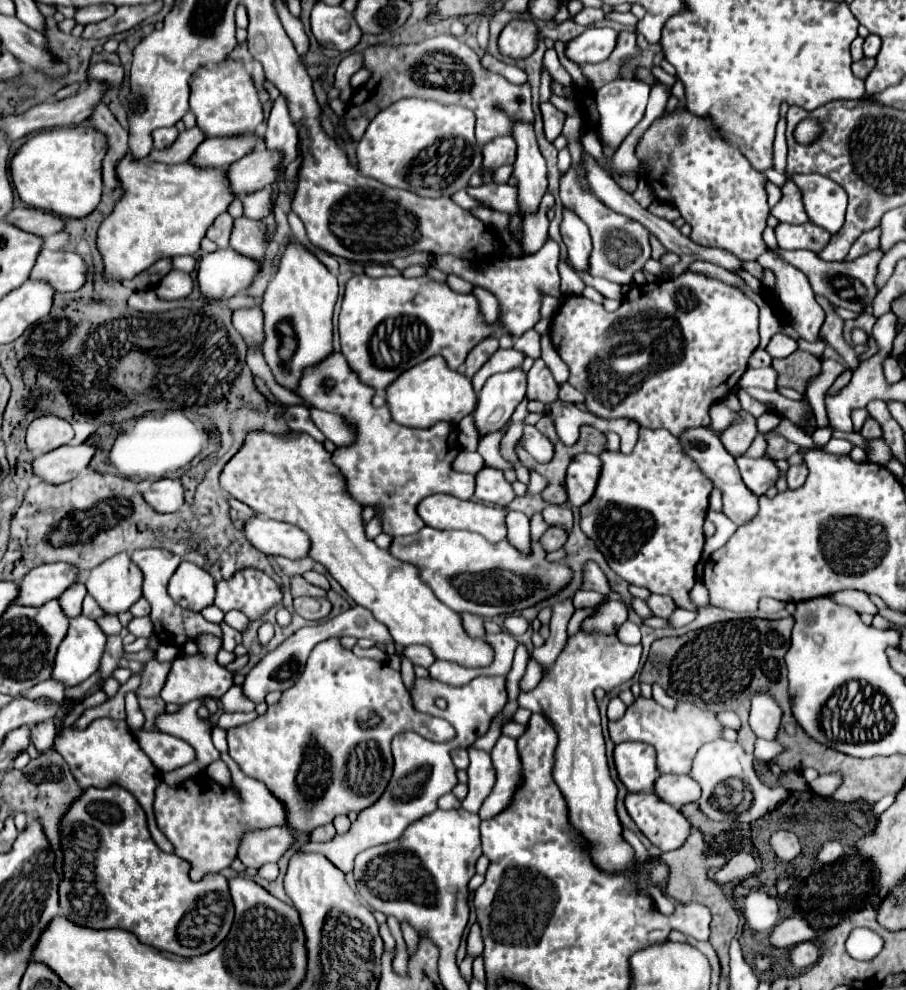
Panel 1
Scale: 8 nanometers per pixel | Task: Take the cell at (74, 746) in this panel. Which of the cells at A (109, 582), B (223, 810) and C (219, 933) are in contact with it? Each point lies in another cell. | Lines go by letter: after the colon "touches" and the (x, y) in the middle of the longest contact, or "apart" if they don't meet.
A: apart
B: touches (157, 823)
C: touches (140, 807)

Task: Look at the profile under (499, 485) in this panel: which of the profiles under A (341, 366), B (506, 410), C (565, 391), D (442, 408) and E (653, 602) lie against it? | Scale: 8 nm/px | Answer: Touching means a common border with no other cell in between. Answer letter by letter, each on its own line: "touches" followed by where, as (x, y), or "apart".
A: touches (475, 486)
B: apart
C: apart
D: apart
E: apart

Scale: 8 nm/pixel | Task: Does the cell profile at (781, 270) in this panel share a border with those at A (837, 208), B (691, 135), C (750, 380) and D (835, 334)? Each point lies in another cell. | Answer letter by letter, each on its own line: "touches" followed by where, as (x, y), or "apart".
A: apart
B: touches (764, 243)
C: apart
D: touches (824, 316)

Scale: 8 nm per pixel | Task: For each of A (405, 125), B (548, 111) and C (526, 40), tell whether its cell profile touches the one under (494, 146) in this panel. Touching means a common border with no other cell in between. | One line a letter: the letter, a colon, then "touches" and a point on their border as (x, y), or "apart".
A: touches (481, 155)
B: apart
C: apart

